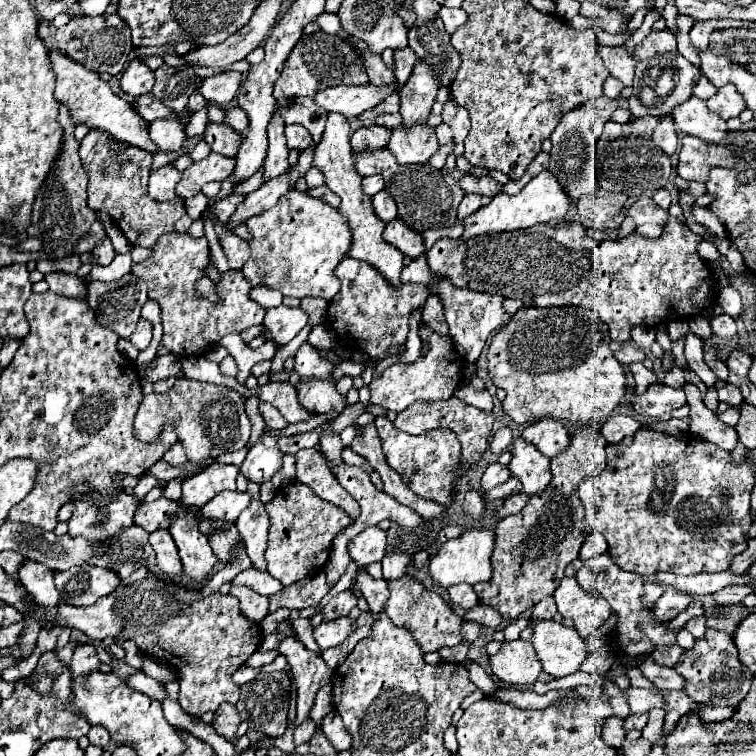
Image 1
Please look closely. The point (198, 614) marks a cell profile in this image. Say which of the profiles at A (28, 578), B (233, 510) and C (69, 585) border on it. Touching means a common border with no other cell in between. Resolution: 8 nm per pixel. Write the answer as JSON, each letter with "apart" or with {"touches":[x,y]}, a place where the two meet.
{"A":{"touches":[57,613]},"B":"apart","C":{"touches":[96,600]}}

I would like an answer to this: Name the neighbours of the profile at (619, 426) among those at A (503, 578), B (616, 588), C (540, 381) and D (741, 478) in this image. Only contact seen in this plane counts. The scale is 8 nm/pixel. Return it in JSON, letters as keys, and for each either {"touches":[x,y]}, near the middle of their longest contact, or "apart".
{"A":{"touches":[602,435]},"B":"apart","C":{"touches":[607,419]},"D":{"touches":[625,437]}}

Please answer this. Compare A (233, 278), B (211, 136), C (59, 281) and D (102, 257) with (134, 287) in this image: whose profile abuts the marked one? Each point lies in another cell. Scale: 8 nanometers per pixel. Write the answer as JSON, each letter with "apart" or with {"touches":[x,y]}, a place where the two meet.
{"A":{"touches":[143,280]},"B":"apart","C":{"touches":[86,291]},"D":"apart"}

